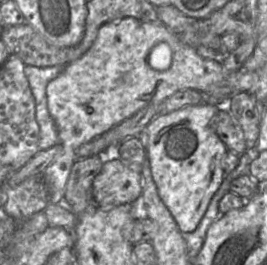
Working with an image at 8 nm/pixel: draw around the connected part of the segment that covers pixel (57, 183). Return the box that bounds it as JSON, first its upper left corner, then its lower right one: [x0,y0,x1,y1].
[41,17,250,204]

